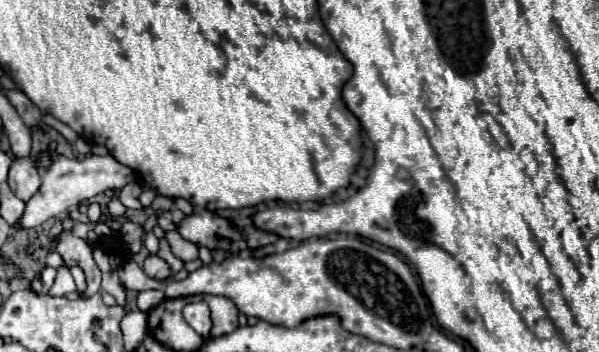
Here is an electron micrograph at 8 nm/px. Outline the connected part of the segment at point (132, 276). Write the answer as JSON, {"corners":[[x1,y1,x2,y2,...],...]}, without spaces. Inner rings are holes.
{"corners":[[128,259,118,268,118,274,122,284,129,290,137,292,160,289,163,290,171,280,152,280,147,277,142,268,134,261]]}

